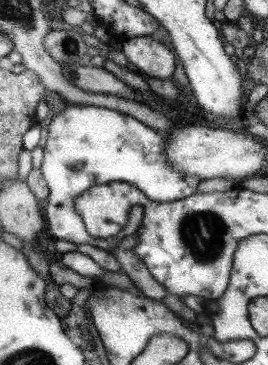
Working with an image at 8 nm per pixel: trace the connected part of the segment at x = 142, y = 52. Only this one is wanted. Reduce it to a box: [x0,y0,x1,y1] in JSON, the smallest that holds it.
[122,36,176,79]

